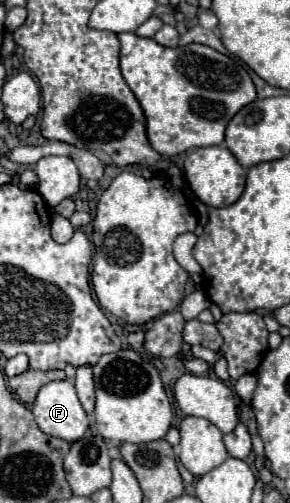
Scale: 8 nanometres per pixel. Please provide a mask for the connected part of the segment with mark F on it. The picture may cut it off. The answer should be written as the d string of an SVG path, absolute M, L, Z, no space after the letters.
M68 380L46 384L32 404L32 414L44 434L62 438L70 444L80 440L90 426L88 414L76 396L74 384Z

